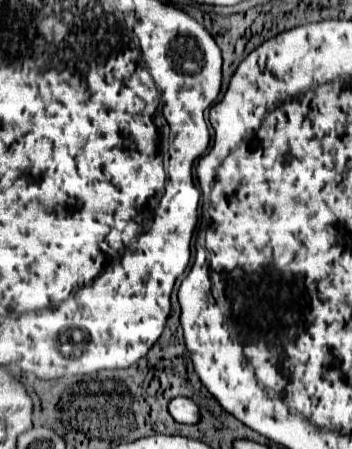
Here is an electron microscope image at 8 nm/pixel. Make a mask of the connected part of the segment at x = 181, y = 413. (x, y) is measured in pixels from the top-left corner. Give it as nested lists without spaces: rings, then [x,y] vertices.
[[[174,398],[174,400],[170,400],[168,412],[180,424],[196,424],[198,418],[200,418],[198,406],[194,406],[194,402],[188,400],[188,398]]]

